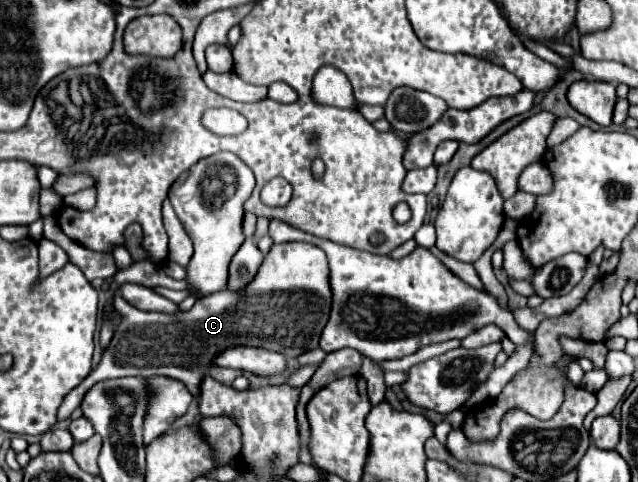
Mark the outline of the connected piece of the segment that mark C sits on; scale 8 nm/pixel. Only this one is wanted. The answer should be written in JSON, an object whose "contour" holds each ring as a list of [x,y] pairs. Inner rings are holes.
{"contour":[[[307,242],[273,244],[265,256],[255,280],[239,290],[221,290],[195,302],[189,312],[159,314],[143,312],[127,304],[119,292],[113,300],[121,320],[115,334],[103,352],[95,370],[63,400],[57,420],[65,420],[83,402],[83,396],[91,386],[101,380],[121,376],[169,376],[181,380],[193,396],[199,396],[199,382],[207,374],[211,360],[227,346],[247,344],[263,346],[273,352],[281,352],[287,358],[297,358],[307,350],[319,346],[319,336],[327,324],[331,312],[331,284],[327,256],[321,248]],[[245,326],[257,326],[259,336],[245,336]]]}

